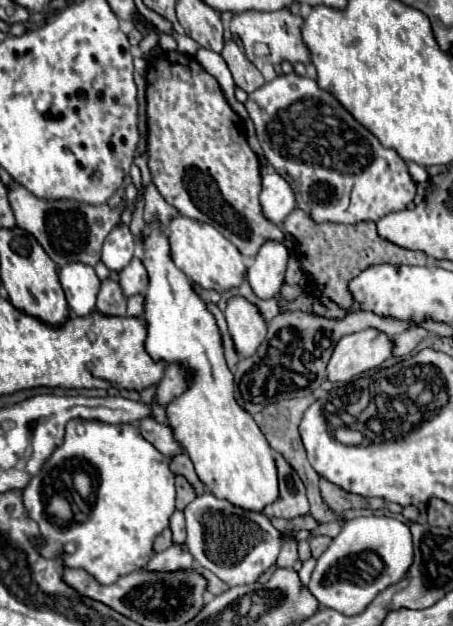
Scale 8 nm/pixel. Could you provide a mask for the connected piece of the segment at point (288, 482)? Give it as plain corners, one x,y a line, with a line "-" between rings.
276,454
276,468
278,468
278,488
280,496
278,502
272,502
262,510
264,516
278,516
278,518
296,518
300,514
308,514
310,506
306,500
306,490
298,474
294,474
294,468
282,458
282,454

